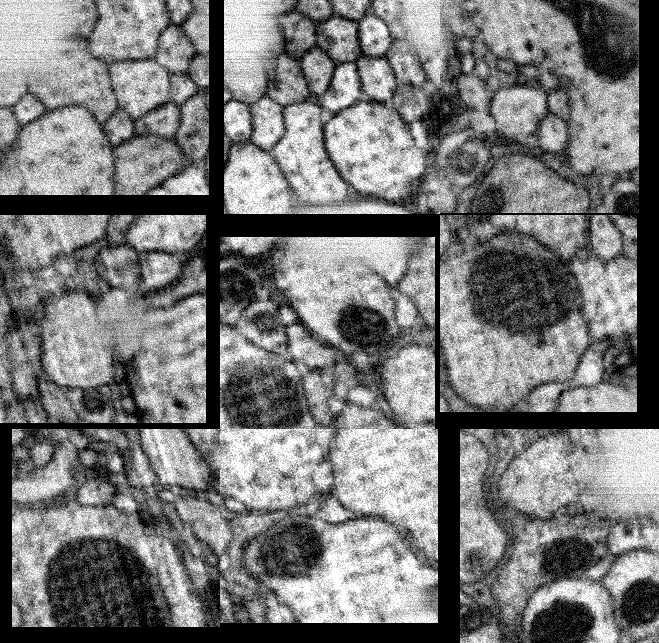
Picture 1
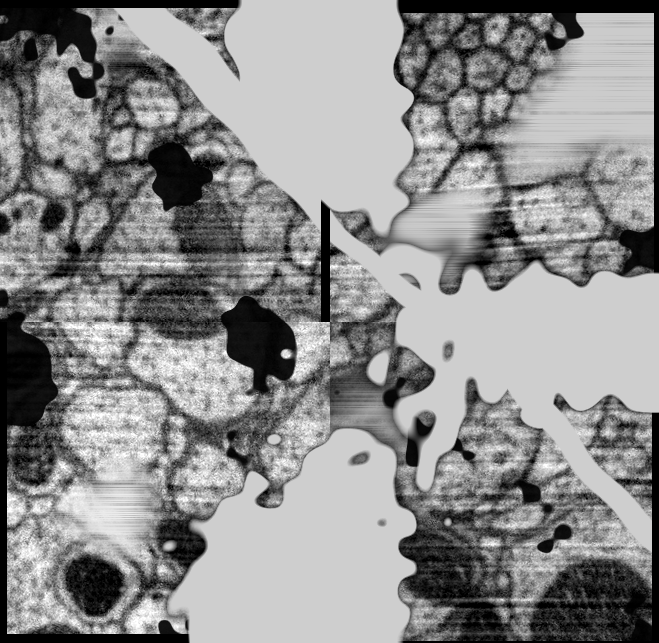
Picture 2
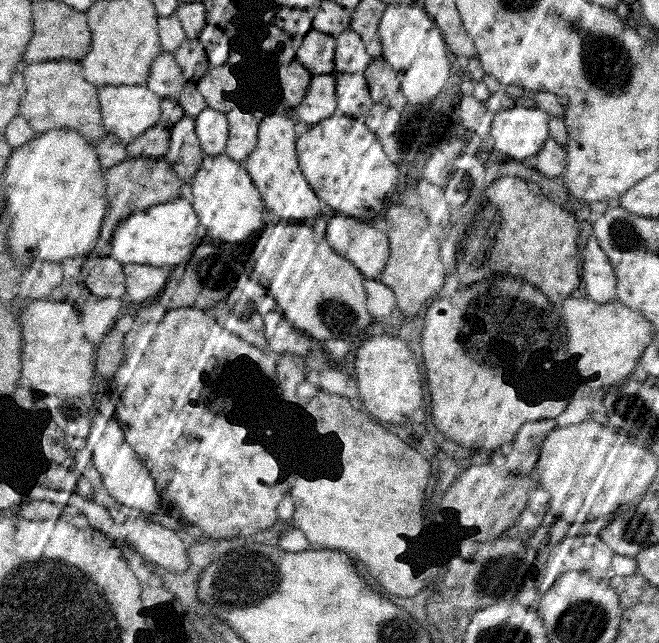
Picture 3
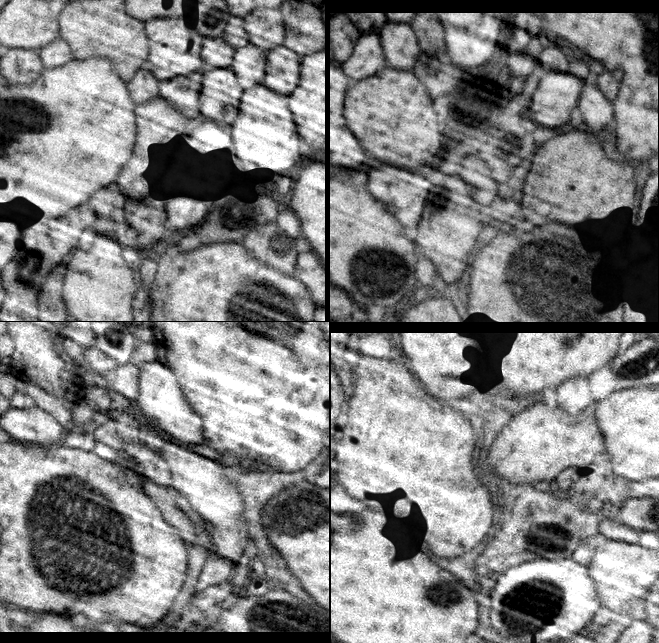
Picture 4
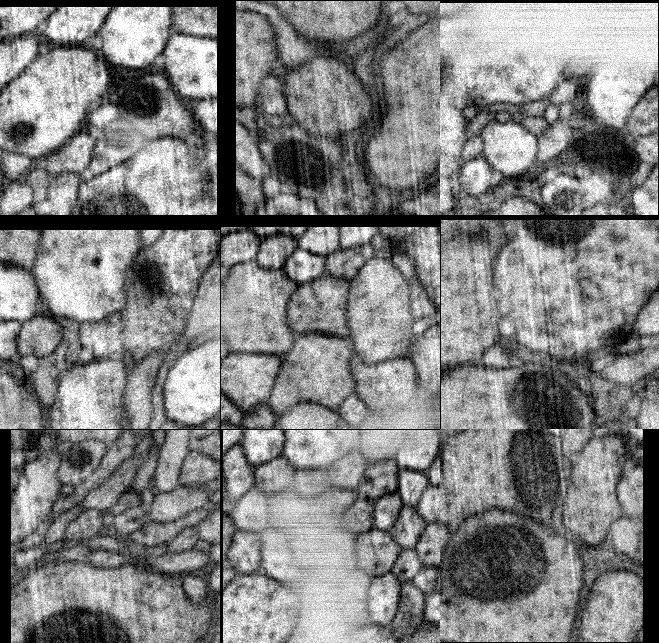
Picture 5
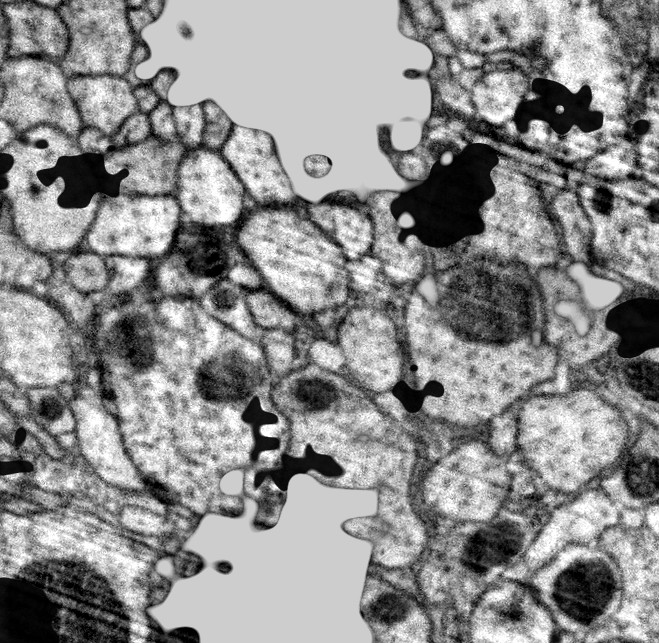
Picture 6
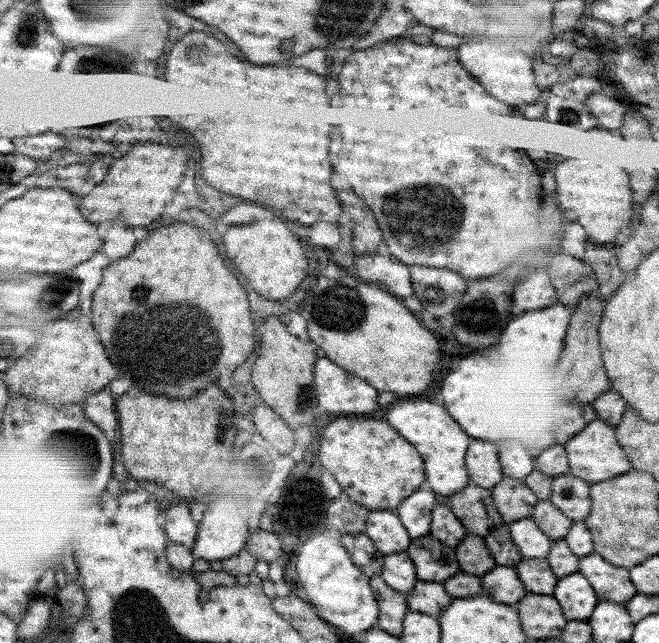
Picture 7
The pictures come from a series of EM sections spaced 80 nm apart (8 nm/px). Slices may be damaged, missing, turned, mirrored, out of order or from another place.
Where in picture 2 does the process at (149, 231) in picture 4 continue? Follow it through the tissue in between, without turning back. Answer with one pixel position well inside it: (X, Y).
(605, 257)

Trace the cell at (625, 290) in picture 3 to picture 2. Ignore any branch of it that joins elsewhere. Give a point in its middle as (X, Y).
(25, 238)

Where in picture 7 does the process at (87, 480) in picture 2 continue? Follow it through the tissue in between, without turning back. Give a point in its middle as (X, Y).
(41, 146)

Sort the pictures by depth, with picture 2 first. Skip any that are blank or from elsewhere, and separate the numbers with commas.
2, 6, 5, 3, 1, 7, 4

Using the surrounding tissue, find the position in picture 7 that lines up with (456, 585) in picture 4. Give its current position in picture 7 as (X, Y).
(172, 5)

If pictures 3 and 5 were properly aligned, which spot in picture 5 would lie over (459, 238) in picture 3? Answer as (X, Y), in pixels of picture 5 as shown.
(548, 468)

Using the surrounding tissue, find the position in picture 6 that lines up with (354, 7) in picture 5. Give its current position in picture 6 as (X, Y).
(448, 387)

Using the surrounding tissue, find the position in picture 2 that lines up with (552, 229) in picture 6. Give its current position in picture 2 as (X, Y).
(104, 238)

